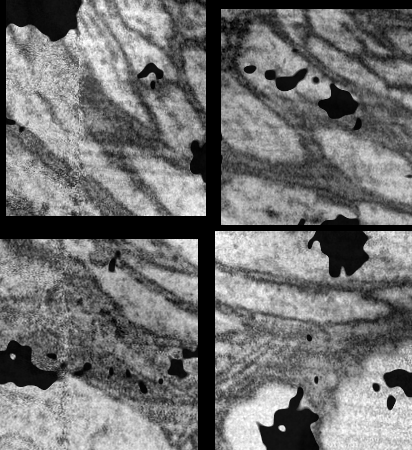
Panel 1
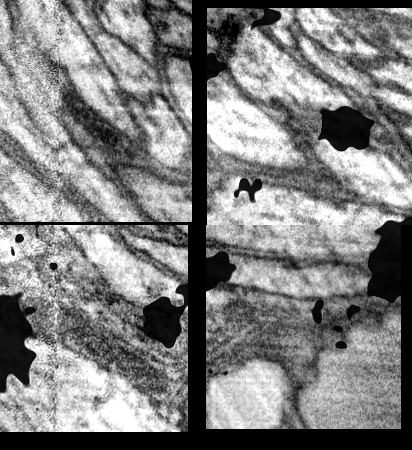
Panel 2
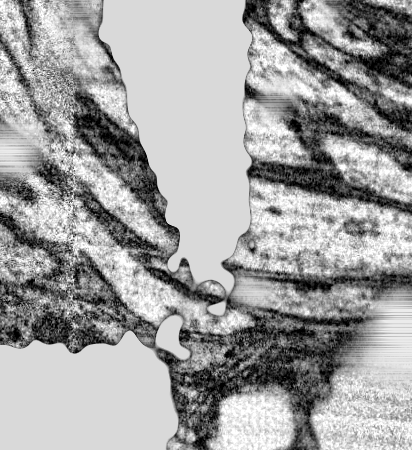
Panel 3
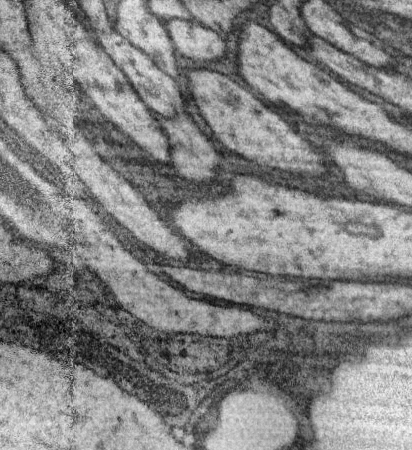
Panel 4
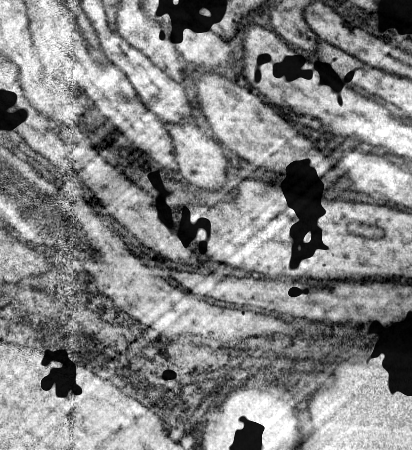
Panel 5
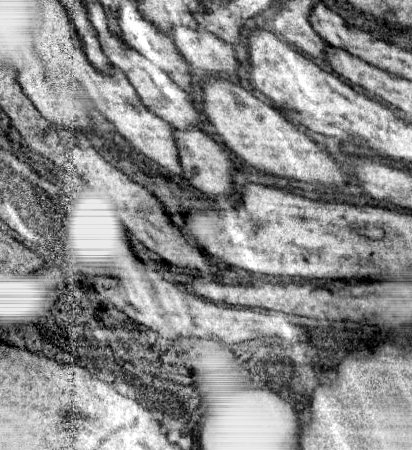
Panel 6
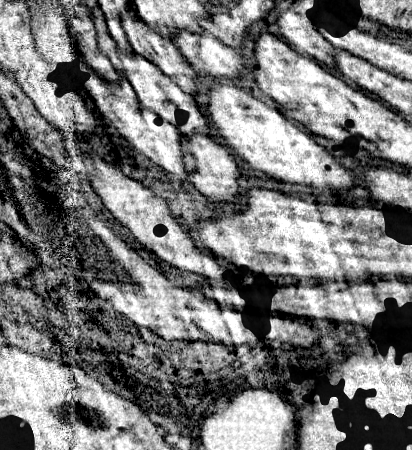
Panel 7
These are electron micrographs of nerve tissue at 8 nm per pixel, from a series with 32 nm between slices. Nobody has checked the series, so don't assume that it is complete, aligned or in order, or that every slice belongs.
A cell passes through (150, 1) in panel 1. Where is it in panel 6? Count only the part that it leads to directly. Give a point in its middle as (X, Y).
(141, 35)

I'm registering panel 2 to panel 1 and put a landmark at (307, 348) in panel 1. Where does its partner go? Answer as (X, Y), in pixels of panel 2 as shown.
(287, 322)

